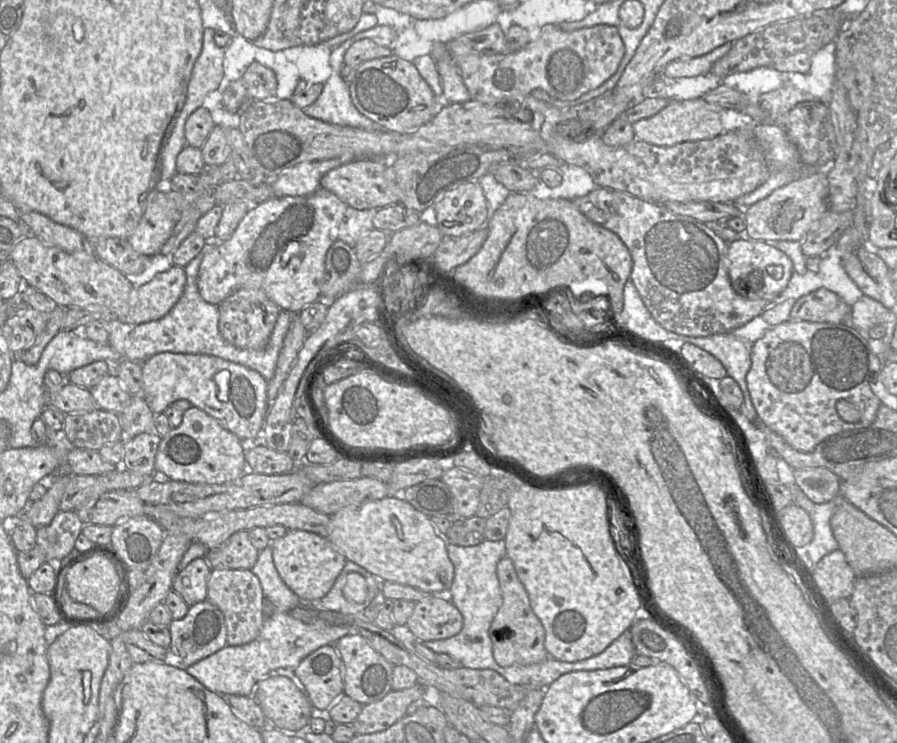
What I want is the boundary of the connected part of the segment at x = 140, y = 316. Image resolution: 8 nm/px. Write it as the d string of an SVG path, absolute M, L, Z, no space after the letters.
M173 265L169 270L157 273L147 283L134 288L128 313L117 319L127 324L141 324L163 318L182 296L185 284L184 267Z

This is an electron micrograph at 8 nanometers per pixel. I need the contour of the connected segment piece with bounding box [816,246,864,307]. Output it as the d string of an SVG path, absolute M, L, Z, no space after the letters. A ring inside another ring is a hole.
M835 246L820 256L816 272L822 280L822 287L838 295L852 307L864 294L845 271Z

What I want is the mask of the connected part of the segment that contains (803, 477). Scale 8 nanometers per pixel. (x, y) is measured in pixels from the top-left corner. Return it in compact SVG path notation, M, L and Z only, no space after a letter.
M824 467L794 469L796 486L814 503L835 499L841 493L840 478Z

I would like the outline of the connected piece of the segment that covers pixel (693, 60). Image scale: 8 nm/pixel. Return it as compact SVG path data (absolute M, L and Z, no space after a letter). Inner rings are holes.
M726 42L704 55L674 60L664 67L662 75L669 78L681 78L708 73L713 64L729 52L732 45L733 42Z

